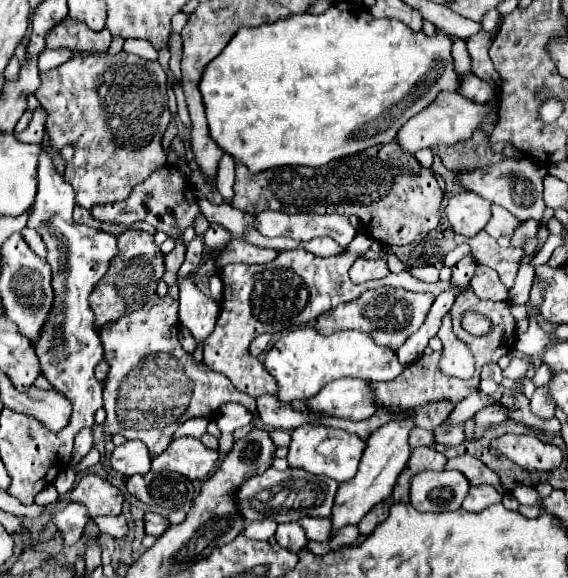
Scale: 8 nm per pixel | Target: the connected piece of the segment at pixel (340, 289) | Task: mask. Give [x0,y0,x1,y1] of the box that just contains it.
[204,233,450,399]

